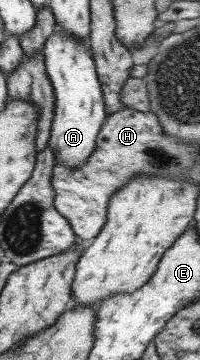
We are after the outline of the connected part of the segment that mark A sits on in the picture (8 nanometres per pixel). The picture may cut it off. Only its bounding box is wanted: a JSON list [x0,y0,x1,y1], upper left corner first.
[42,23,106,169]

